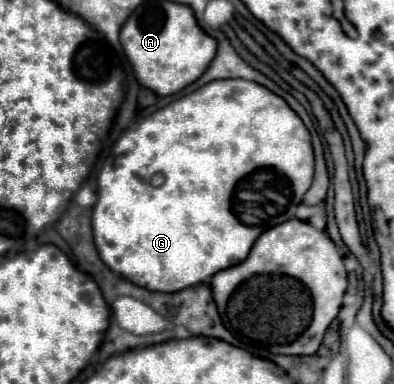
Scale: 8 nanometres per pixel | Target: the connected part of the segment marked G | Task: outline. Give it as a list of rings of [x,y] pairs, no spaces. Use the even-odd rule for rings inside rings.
[[[248,79],[210,81],[204,87],[192,91],[190,95],[184,95],[184,97],[176,99],[174,103],[162,107],[160,111],[152,113],[150,117],[140,121],[140,125],[136,129],[124,131],[122,137],[114,143],[110,165],[104,167],[102,175],[98,177],[98,191],[96,191],[98,201],[92,211],[94,243],[98,247],[102,261],[112,271],[126,277],[128,281],[132,281],[140,287],[146,287],[150,291],[160,291],[160,293],[182,291],[186,287],[204,283],[216,271],[222,271],[222,269],[234,267],[236,263],[242,263],[248,257],[252,243],[258,239],[258,235],[262,235],[264,231],[268,231],[288,219],[294,219],[296,207],[302,203],[304,193],[312,185],[312,177],[314,177],[314,149],[312,149],[310,131],[306,129],[302,119],[292,111],[292,107],[282,97],[278,97],[264,85],[248,81]],[[156,173],[160,173],[164,177],[162,185],[152,185],[152,179]]]

